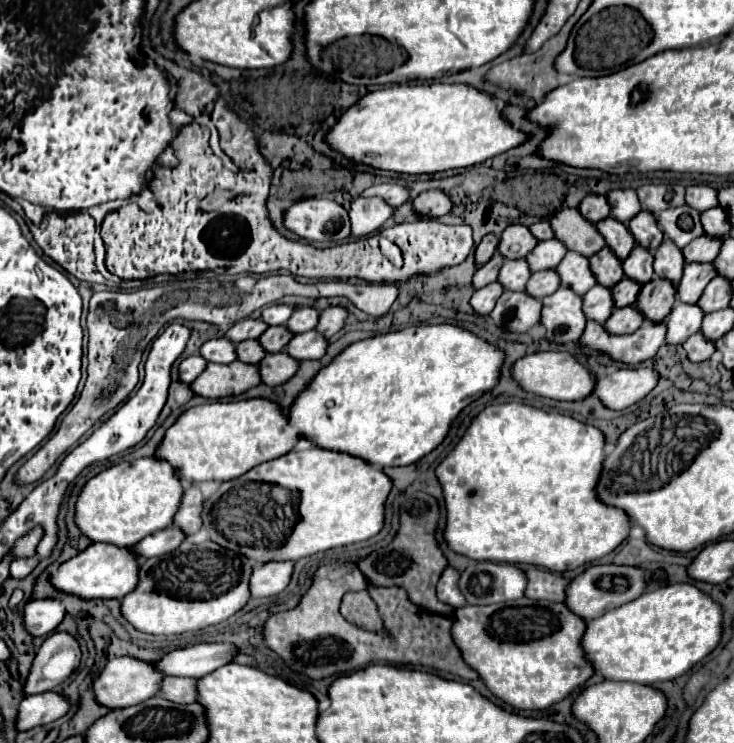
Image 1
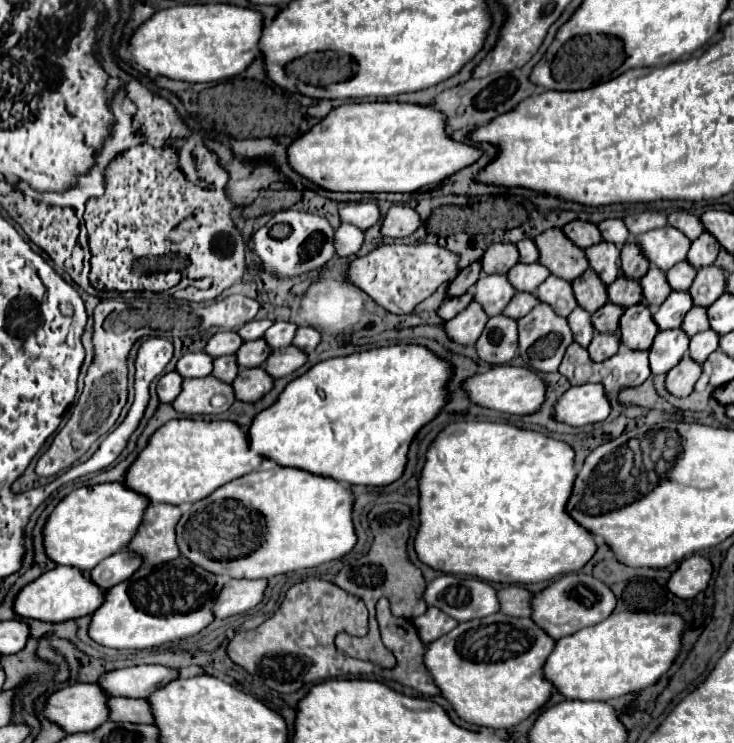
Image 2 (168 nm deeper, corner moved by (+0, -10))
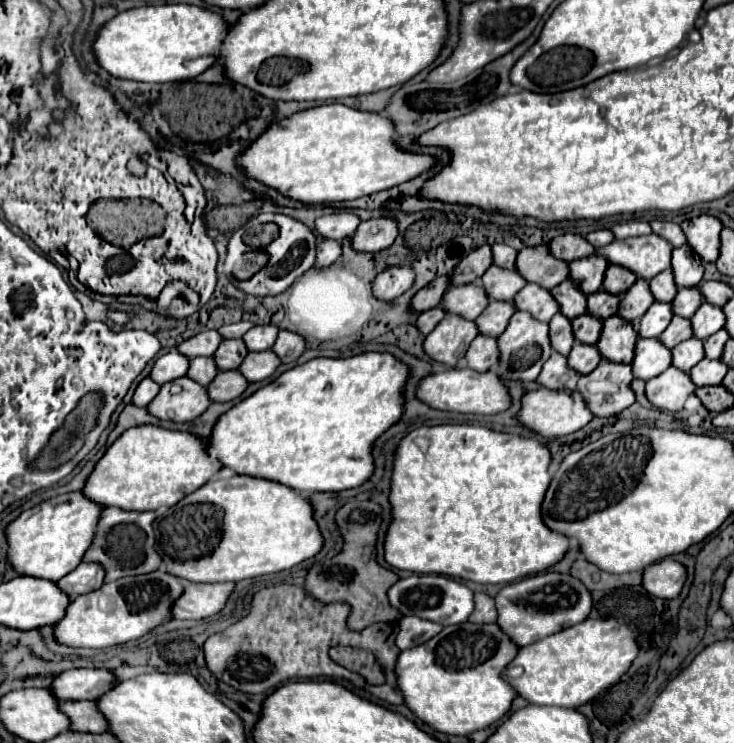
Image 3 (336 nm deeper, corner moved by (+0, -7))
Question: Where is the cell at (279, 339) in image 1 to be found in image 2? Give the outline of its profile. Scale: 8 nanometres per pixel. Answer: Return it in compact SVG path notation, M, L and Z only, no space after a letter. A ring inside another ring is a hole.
M259 338L255 342L245 342L237 352L237 362L241 364L241 368L263 366L263 362L267 360L267 356L271 352L273 352L271 346L263 338Z

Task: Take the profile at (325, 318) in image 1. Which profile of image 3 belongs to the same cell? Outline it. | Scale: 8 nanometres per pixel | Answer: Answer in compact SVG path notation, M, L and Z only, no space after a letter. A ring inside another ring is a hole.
M279 331L271 351L277 353L281 363L293 363L305 351L305 339L291 331Z

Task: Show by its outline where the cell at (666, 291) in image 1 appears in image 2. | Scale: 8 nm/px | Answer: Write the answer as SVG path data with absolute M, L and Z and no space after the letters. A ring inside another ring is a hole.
M643 302L625 308L619 328L621 328L623 344L633 350L647 350L651 346L651 340L659 332L653 320L653 312Z

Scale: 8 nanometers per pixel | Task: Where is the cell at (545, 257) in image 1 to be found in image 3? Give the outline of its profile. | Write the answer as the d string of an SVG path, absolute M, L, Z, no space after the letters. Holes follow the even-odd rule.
M493 265L481 277L481 285L487 291L489 299L513 301L513 297L525 285L525 279L517 271L507 271L507 269L501 269L501 267Z

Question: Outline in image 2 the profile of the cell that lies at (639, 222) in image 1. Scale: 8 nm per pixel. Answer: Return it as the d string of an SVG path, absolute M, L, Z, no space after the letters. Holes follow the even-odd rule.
M629 240L621 250L621 272L627 278L639 280L649 270L649 260L643 256L643 250L635 240Z

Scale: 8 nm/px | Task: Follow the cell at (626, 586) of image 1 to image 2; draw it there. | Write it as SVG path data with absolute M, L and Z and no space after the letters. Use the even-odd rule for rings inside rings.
M567 574L561 580L553 582L543 592L535 594L533 600L533 620L553 638L563 638L569 634L579 632L579 628L593 626L601 620L605 620L617 604L615 594L607 584L601 584L601 580L595 580L595 576L587 574Z

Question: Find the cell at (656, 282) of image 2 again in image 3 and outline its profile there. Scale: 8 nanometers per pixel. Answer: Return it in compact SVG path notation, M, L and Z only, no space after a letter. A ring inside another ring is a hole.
M639 279L625 295L621 295L623 301L619 305L617 317L623 317L625 321L637 325L639 319L645 315L647 307L653 303L653 295L649 291L649 283Z

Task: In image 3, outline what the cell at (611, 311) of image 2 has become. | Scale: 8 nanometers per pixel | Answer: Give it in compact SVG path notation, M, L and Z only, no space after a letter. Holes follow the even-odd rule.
M583 313L581 317L575 317L571 321L571 327L573 327L575 339L583 345L595 345L597 339L599 339L599 333L601 333L601 321L591 317L589 313Z

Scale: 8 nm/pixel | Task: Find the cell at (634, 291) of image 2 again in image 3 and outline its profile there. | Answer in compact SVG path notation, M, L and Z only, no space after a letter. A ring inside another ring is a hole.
M597 291L587 297L587 313L591 313L597 319L607 319L617 313L619 307L619 297L609 295L607 291Z

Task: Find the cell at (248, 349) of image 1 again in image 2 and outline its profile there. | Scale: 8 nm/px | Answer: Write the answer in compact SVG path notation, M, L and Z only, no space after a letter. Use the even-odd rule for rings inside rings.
M223 356L223 358L215 358L213 360L213 376L225 380L225 382L233 382L235 376L239 374L239 364L237 364L237 356Z

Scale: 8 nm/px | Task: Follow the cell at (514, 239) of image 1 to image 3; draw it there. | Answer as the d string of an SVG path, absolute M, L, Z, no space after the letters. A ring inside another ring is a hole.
M483 245L469 253L453 271L451 271L451 285L467 285L467 283L477 283L481 275L493 265L491 259L491 247Z

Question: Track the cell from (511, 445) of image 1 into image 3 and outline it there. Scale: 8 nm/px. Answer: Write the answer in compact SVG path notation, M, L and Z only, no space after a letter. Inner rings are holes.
M447 423L447 425L435 425L435 427L421 427L421 429L413 429L411 433L407 433L407 437L403 437L395 449L395 457L393 457L393 475L391 475L391 491L389 491L389 503L391 503L391 523L389 529L385 533L385 561L399 571L411 571L411 573L439 573L439 575L447 575L447 577L455 577L455 579L465 579L465 581L473 581L473 583L481 583L481 585L507 585L513 583L517 579L523 579L527 575L537 575L541 571L545 571L547 567L551 567L553 563L561 561L569 543L567 537L553 533L551 529L547 529L541 521L539 515L539 505L541 499L549 487L551 475L547 473L551 461L551 453L545 445L541 445L537 439L525 439L525 437L517 437L511 433L497 433L491 431L487 427L479 427L479 425L459 425L459 423ZM419 439L427 439L427 447L423 447L423 443Z

